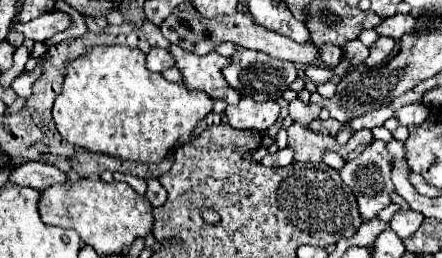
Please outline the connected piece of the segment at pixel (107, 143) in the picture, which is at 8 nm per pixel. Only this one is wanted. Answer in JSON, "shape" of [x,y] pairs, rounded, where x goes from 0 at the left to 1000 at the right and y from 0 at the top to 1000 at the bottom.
{"shape":[[[213,178],[190,217],[154,240],[149,302],[136,372],[122,388],[127,504],[145,543],[204,589],[267,605],[271,620],[362,636],[380,589],[412,566],[412,543],[430,543],[439,496],[484,419],[484,388],[462,357],[421,357],[412,326],[394,326],[367,302],[367,287],[330,264],[330,217],[312,186],[294,178]]]}

